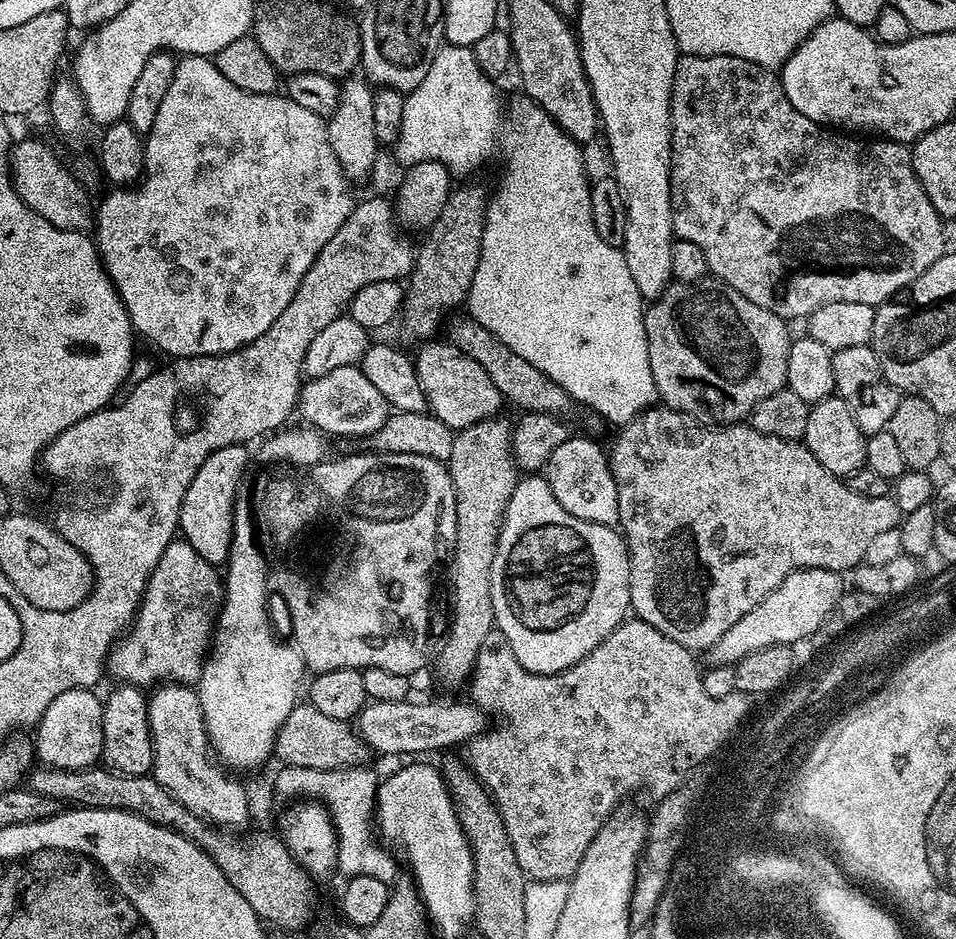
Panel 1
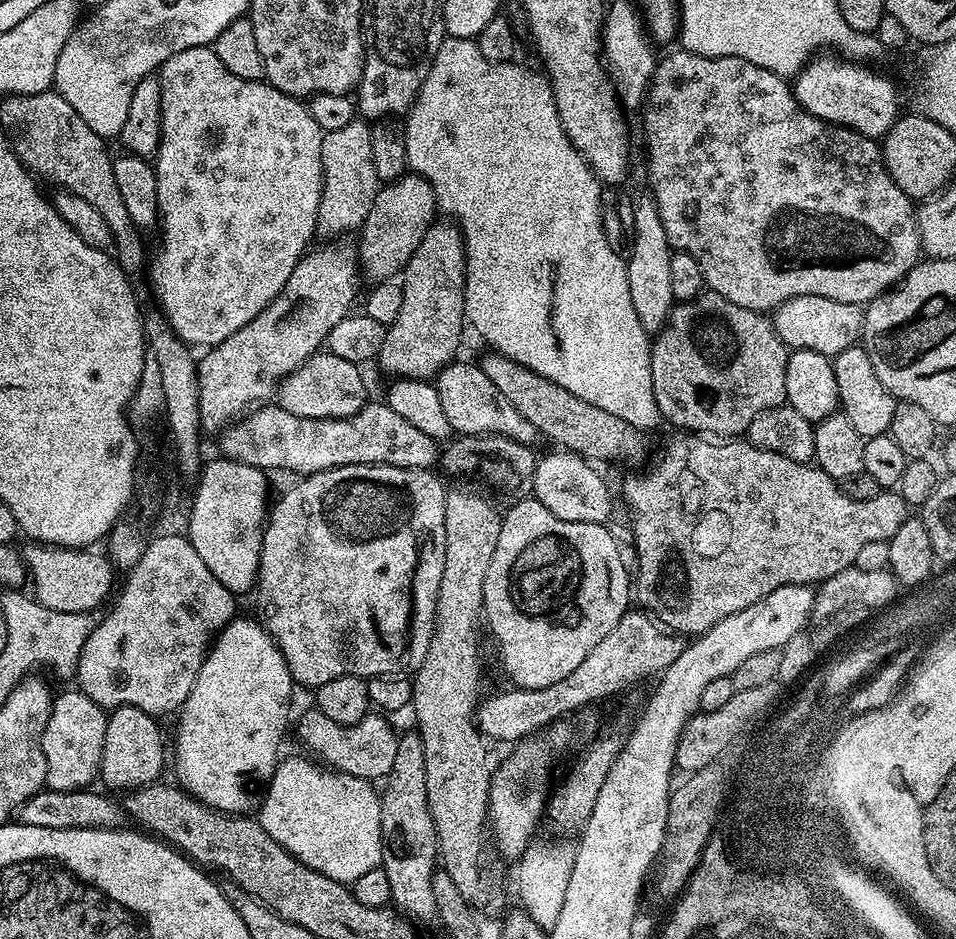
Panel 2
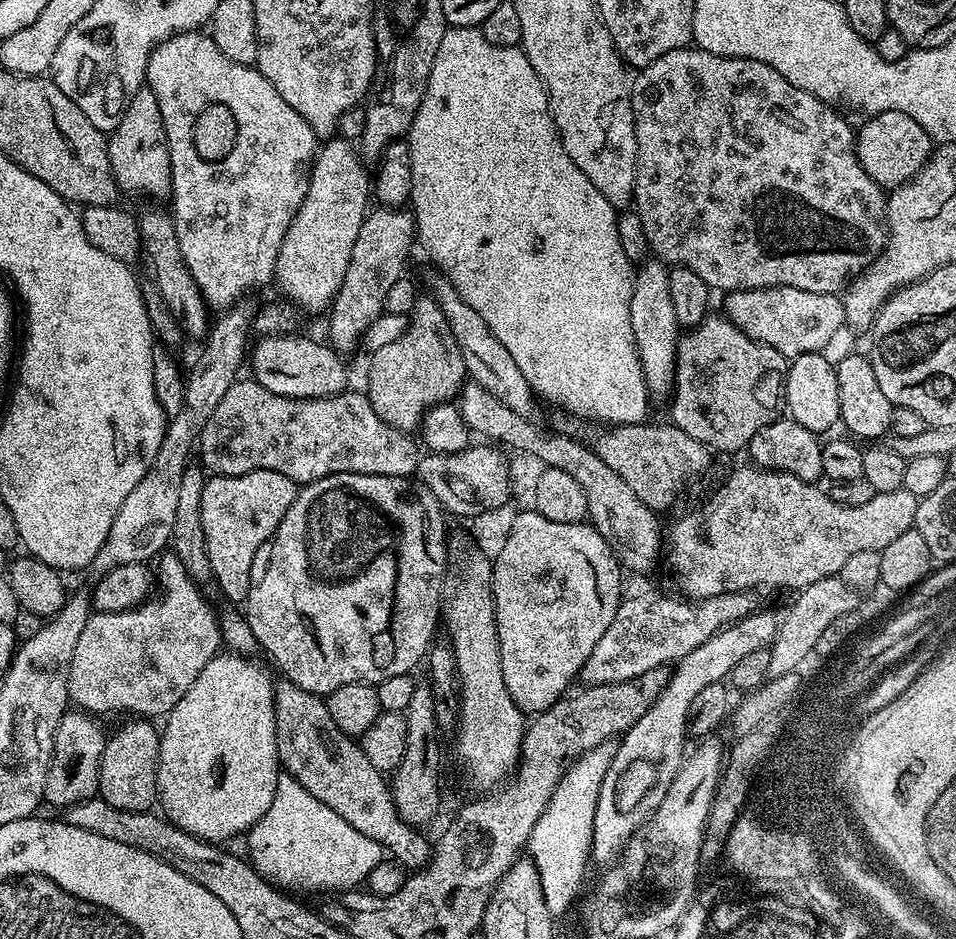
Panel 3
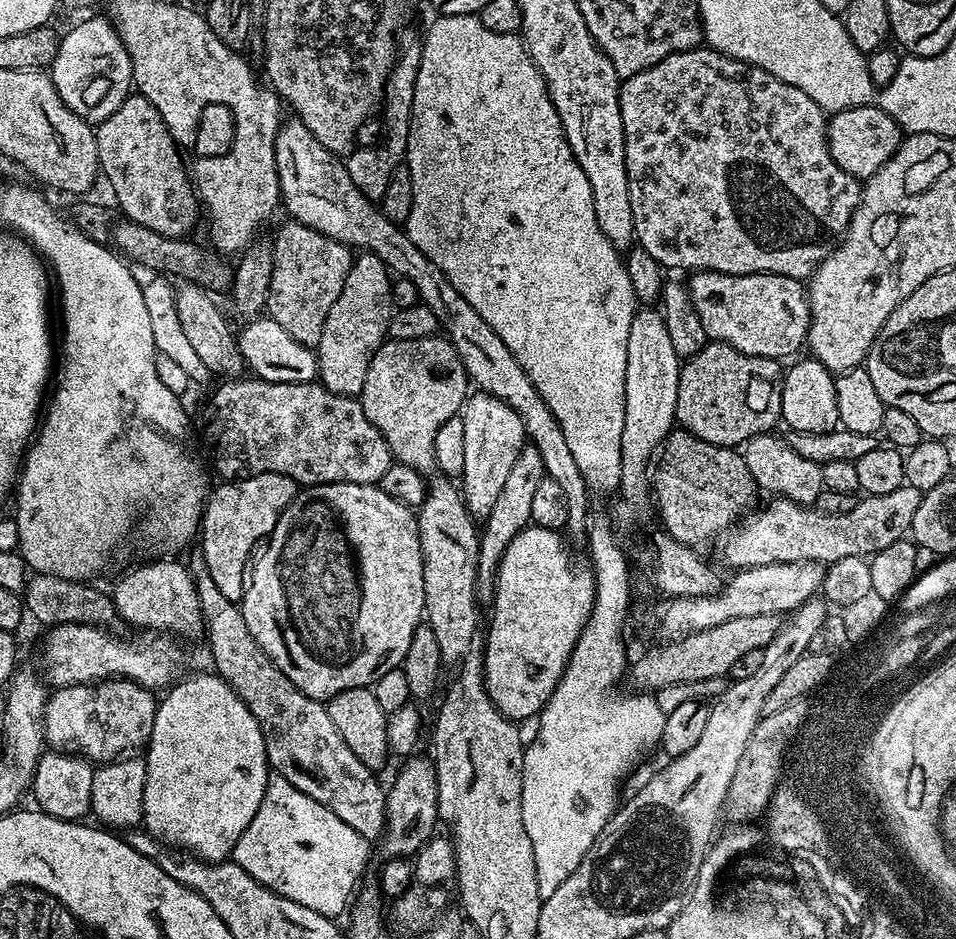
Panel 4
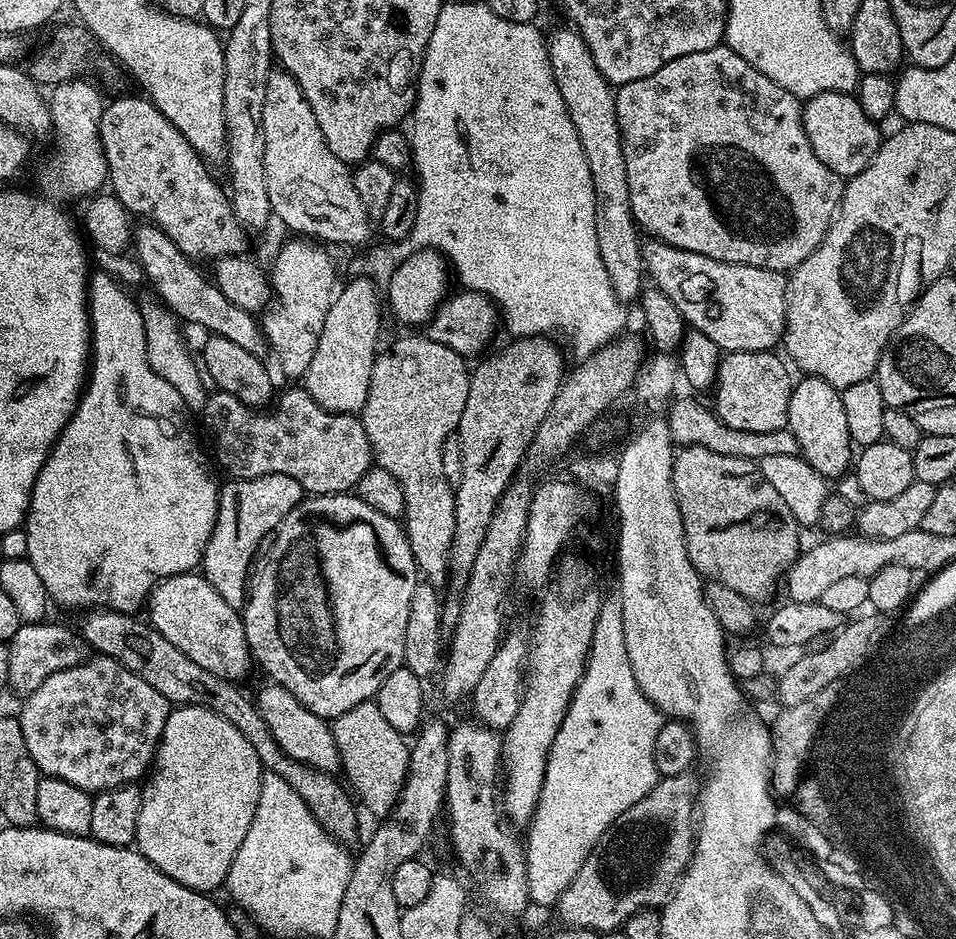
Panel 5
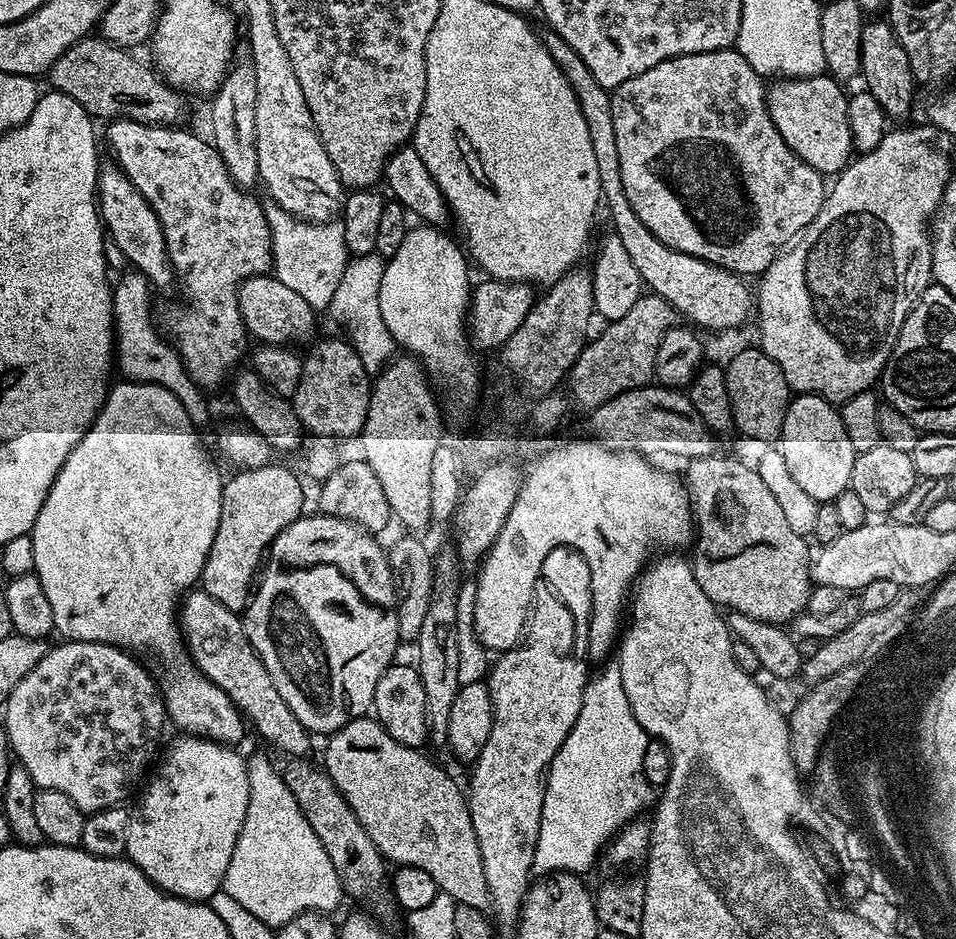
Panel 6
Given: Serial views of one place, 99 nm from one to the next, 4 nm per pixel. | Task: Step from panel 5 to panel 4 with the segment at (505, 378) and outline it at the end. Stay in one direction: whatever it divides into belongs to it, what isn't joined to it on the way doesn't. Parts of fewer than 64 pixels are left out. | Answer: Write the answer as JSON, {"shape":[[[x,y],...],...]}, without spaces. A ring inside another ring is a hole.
{"shape":[[[479,390],[469,395],[462,409],[462,415],[466,426],[466,466],[462,477],[464,505],[468,507],[468,513],[473,518],[487,518],[494,510],[494,504],[498,502],[502,488],[506,486],[506,478],[510,478],[510,470],[514,470],[514,462],[518,462],[518,454],[522,454],[522,450],[526,447],[524,422],[513,408],[506,406],[506,402]]]}

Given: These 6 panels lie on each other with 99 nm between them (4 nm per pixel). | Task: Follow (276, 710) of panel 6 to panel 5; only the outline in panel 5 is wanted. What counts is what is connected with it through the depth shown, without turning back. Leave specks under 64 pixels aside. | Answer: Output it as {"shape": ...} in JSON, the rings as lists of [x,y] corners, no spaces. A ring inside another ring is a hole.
{"shape":[[[199,571],[174,574],[161,580],[147,598],[146,619],[162,638],[178,646],[190,662],[198,662],[202,670],[210,670],[210,674],[218,674],[218,678],[240,682],[254,668],[252,651],[248,649],[244,633],[243,615],[230,606],[230,602],[225,602]]]}

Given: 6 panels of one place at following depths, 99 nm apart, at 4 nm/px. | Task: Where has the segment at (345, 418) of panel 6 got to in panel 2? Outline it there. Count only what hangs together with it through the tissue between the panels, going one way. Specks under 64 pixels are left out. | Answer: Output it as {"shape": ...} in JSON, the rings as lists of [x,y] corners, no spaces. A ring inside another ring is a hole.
{"shape":[[[405,174],[397,180],[389,180],[381,187],[374,198],[374,206],[370,206],[370,214],[365,218],[364,224],[358,230],[358,251],[360,253],[360,271],[363,279],[368,282],[379,282],[399,277],[403,273],[406,262],[418,250],[422,238],[426,234],[428,225],[437,219],[436,195],[426,182],[426,178],[415,174]]]}

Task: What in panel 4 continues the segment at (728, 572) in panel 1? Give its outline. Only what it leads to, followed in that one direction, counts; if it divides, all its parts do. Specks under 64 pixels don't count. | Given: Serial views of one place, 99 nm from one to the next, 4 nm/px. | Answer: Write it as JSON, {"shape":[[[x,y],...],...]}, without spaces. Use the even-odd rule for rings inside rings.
{"shape":[[[905,482],[898,490],[890,490],[890,494],[865,495],[857,499],[850,514],[826,514],[815,506],[772,498],[757,516],[749,515],[727,533],[724,560],[732,570],[739,570],[771,564],[827,566],[838,562],[838,558],[871,558],[878,550],[886,550],[890,542],[903,540],[911,533],[921,495],[917,488]]]}

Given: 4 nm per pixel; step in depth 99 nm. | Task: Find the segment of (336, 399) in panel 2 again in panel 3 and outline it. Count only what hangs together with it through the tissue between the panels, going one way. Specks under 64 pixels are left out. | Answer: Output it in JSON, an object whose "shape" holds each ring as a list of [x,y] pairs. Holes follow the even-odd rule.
{"shape":[[[268,334],[256,349],[251,349],[251,375],[270,390],[270,394],[282,394],[286,398],[326,398],[337,396],[349,387],[348,372],[344,369],[341,353],[323,339],[311,340],[297,334]]]}

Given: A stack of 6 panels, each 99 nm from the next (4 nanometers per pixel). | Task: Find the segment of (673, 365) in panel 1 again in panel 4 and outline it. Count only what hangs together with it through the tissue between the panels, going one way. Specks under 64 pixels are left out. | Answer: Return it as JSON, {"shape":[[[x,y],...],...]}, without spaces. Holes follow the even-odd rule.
{"shape":[[[709,342],[705,344],[701,352],[683,361],[680,369],[680,381],[678,382],[678,406],[676,407],[676,419],[679,427],[685,432],[692,432],[698,438],[702,438],[711,444],[717,444],[723,448],[736,448],[748,443],[750,438],[762,436],[773,431],[777,423],[781,423],[782,417],[782,368],[777,361],[761,356],[742,354],[734,350],[732,344]]]}

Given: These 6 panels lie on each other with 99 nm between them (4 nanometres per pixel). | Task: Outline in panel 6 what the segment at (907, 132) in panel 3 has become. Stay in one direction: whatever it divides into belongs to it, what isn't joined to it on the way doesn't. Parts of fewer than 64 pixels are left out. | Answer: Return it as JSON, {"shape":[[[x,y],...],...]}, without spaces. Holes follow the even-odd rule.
{"shape":[[[828,74],[780,78],[769,83],[766,88],[768,113],[774,126],[778,126],[778,134],[782,134],[786,146],[790,146],[790,150],[794,150],[794,154],[798,154],[798,158],[802,158],[802,162],[806,162],[822,174],[829,174],[828,172],[838,174],[854,156],[852,131],[848,117],[848,96],[840,88],[843,88],[841,81]]]}

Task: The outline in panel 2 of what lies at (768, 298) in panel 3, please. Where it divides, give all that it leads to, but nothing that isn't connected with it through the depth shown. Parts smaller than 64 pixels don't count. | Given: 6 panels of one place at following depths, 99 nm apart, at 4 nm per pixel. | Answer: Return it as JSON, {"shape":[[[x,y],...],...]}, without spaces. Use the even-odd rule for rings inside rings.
{"shape":[[[799,296],[779,304],[770,319],[778,338],[790,350],[805,348],[835,358],[842,350],[853,347],[861,339],[864,308],[859,304],[843,304],[821,296]]]}

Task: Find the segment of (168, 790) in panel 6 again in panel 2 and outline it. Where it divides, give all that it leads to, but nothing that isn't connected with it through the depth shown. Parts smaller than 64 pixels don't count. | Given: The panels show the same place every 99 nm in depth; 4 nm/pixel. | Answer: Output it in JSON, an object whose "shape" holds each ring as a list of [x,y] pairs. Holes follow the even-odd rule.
{"shape":[[[233,618],[224,628],[220,629],[214,643],[207,652],[205,660],[202,662],[201,669],[198,670],[197,681],[194,682],[189,696],[184,704],[178,709],[180,721],[176,724],[176,776],[179,787],[183,788],[189,796],[200,800],[208,808],[215,808],[218,812],[229,814],[244,814],[249,810],[255,809],[258,804],[258,797],[263,793],[268,780],[274,774],[276,765],[281,759],[280,743],[284,740],[284,727],[288,724],[288,703],[292,700],[292,688],[294,681],[290,670],[286,666],[286,658],[280,652],[272,635],[269,634],[267,627],[256,620],[240,620]]]}

